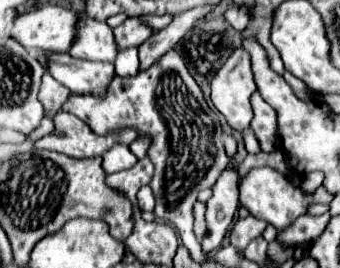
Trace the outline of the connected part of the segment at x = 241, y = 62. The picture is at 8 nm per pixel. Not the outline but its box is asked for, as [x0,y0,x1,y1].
[211,49,257,133]

